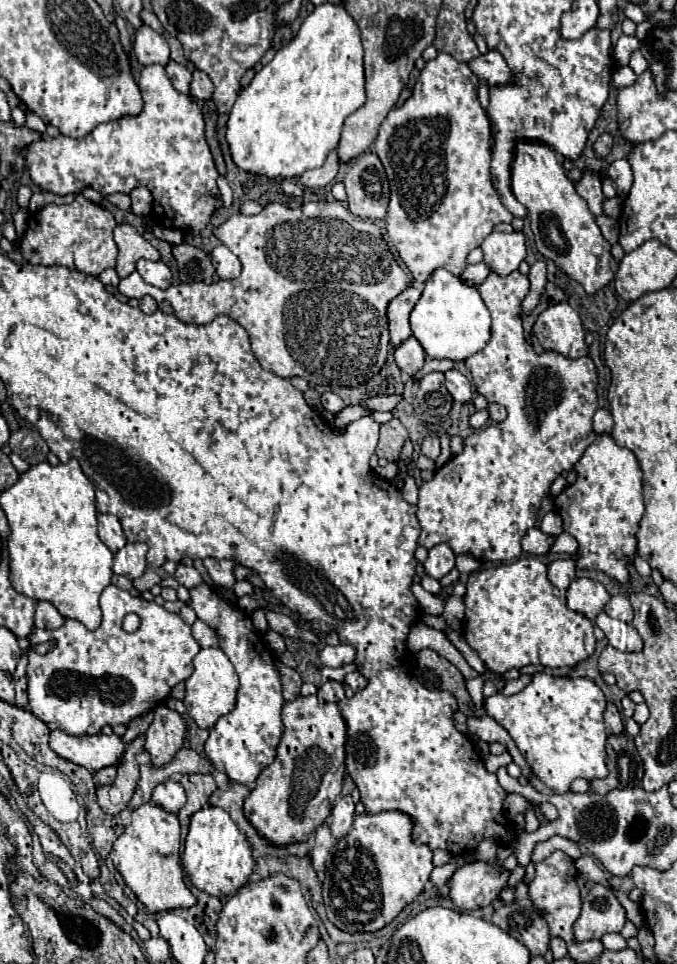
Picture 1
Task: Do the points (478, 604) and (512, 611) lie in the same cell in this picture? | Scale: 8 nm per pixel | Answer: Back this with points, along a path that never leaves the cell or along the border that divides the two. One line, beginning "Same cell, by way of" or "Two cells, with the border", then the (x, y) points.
Same cell, by way of (511, 619)

